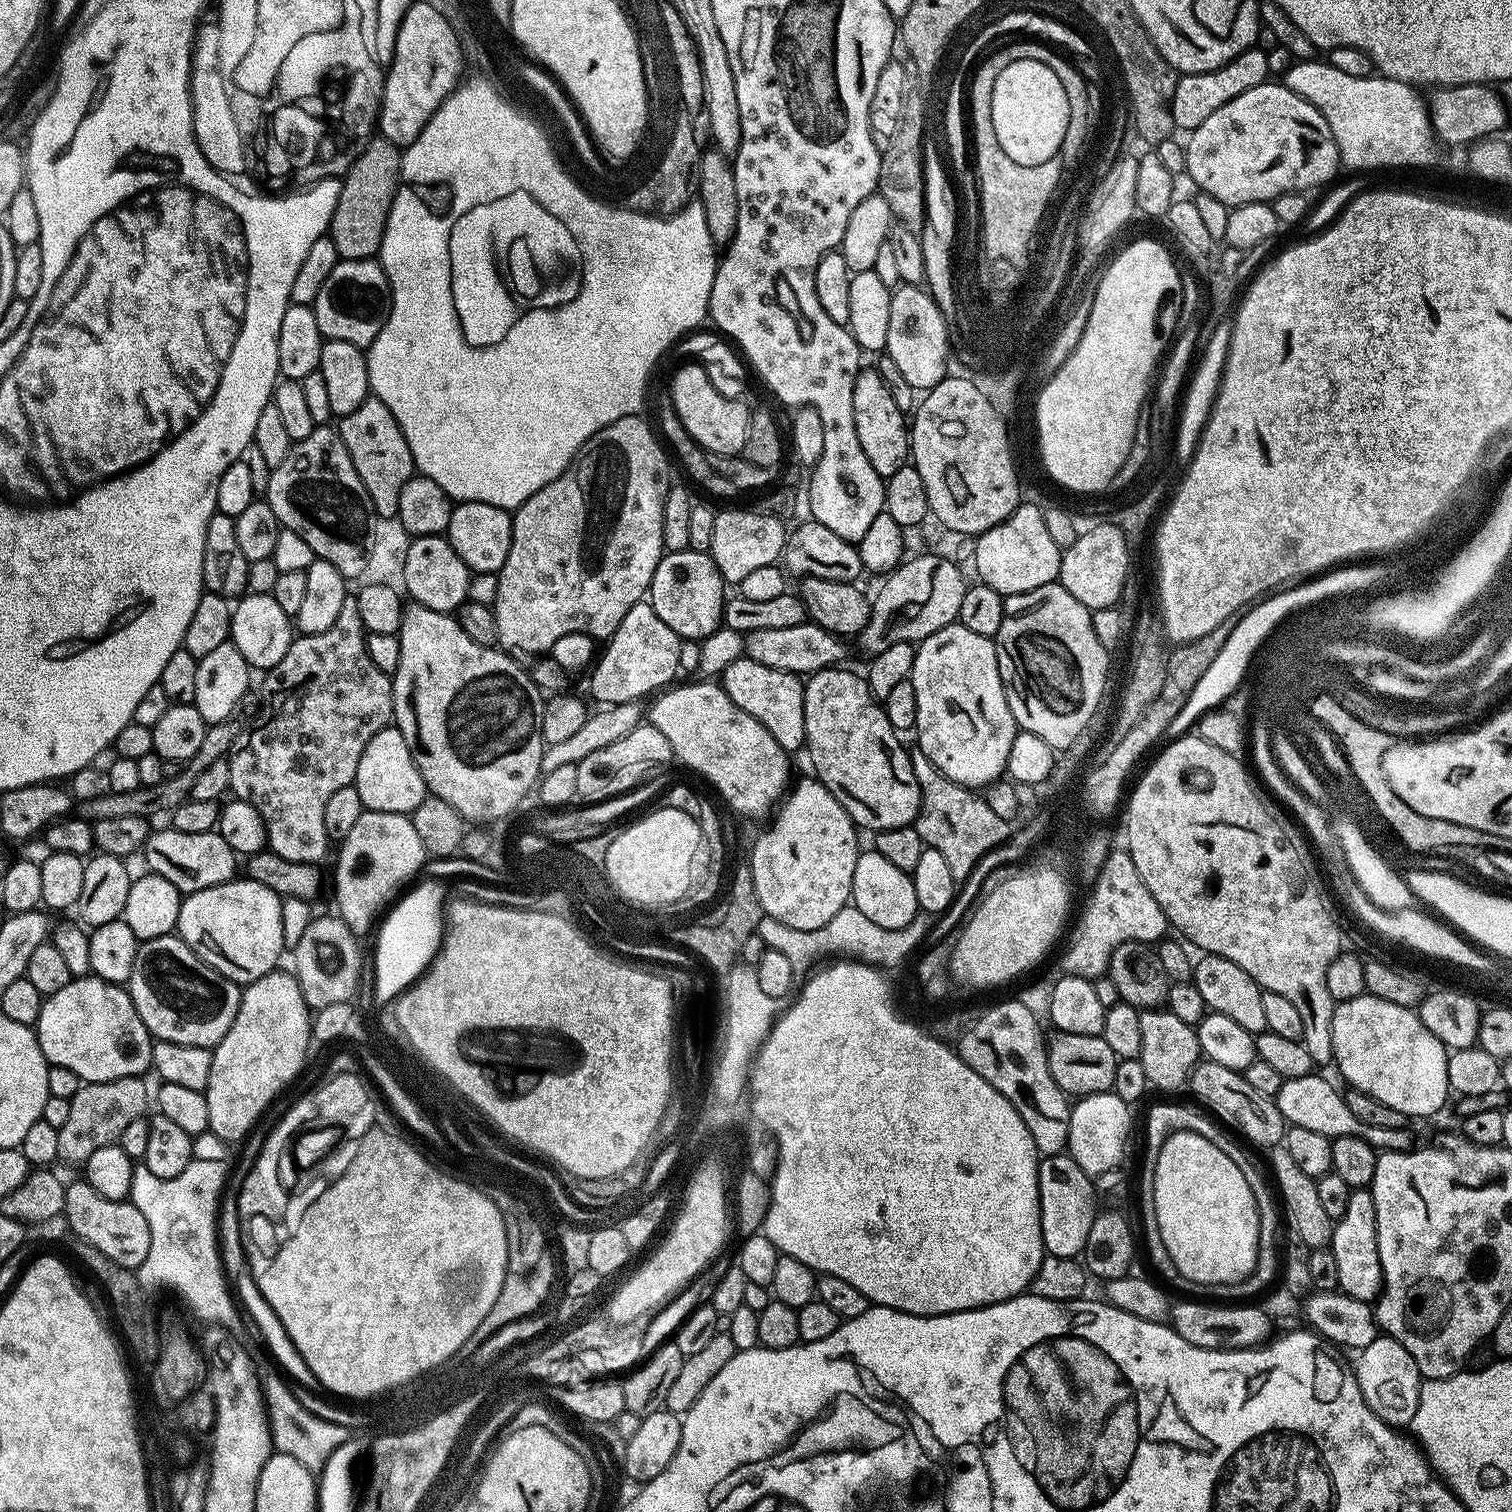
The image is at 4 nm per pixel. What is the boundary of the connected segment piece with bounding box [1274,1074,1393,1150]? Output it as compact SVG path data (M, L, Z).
M1309 1074L1293 1080L1285 1080L1283 1086L1278 1090L1274 1099L1285 1125L1302 1130L1315 1130L1318 1134L1329 1138L1360 1136L1377 1150L1388 1150L1393 1147L1392 1143L1388 1141L1388 1126L1375 1128L1372 1124L1363 1124L1356 1117L1355 1110L1344 1101L1343 1094L1326 1077L1316 1075Z

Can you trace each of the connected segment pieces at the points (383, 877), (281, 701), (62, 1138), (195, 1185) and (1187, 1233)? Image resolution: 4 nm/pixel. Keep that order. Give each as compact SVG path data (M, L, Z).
M366 810L358 822L354 822L350 834L346 834L339 848L340 857L336 860L338 915L348 923L352 933L364 938L368 927L372 923L375 925L381 913L405 891L404 884L411 885L417 879L415 876L426 861L422 838L418 838L418 830L414 830L405 813Z
M349 594L346 602L342 602L342 611L339 612L334 626L322 634L313 636L297 635L293 639L292 645L286 650L282 662L278 662L273 668L267 669L264 680L264 709L252 720L252 725L247 725L246 730L237 734L235 742L232 743L232 750L226 759L230 770L230 792L237 800L245 800L258 814L262 814L264 825L268 831L268 848L275 856L280 856L283 860L290 862L306 862L307 864L320 864L323 861L324 851L330 847L330 841L326 834L326 826L322 823L322 810L326 810L326 802L337 790L349 787L355 781L358 762L362 762L362 754L374 738L383 728L389 727L393 719L392 714L392 676L389 673L378 670L374 666L374 658L370 658L368 653L368 636L362 622L360 613L360 601L355 595Z
M127 1076L97 1084L81 1083L80 1089L70 1100L70 1114L58 1134L57 1161L65 1160L68 1164L83 1166L88 1163L94 1150L117 1143L122 1130L126 1130L134 1118L144 1116L144 1107L150 1104L150 1088L148 1092L144 1082L139 1076Z
M193 1159L191 1164L178 1174L178 1178L163 1180L143 1166L137 1167L132 1174L132 1191L130 1203L138 1206L142 1214L146 1214L146 1222L150 1222L150 1236L166 1236L168 1230L174 1230L176 1224L184 1228L202 1228L204 1220L208 1220L210 1212L218 1212L218 1205L222 1200L222 1193L230 1180L230 1164L228 1160L222 1162L202 1162Z
M1174 1133L1161 1148L1153 1186L1156 1222L1162 1242L1168 1251L1171 1267L1176 1267L1196 1284L1238 1284L1256 1268L1260 1253L1260 1215L1254 1194L1241 1182L1241 1172L1215 1148L1196 1133Z

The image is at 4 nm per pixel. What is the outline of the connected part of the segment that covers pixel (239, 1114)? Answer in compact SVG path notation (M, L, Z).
M291 971L267 972L253 984L247 985L243 989L238 1014L230 1030L226 1030L212 1054L210 1082L206 1089L210 1106L210 1130L229 1142L242 1139L255 1126L256 1119L264 1112L264 1107L303 1070L311 1040L310 1009L304 1000L300 981Z

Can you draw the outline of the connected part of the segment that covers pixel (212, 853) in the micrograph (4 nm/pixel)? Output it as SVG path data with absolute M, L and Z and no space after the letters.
M165 826L161 832L153 831L144 843L142 857L148 863L149 873L166 878L182 894L213 888L237 879L236 860L238 854L222 838L219 831L190 834Z

